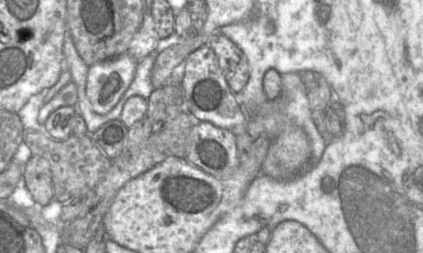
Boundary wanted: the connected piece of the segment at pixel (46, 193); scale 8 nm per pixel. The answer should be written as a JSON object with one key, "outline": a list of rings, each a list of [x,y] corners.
{"outline":[[[33,155],[27,161],[22,176],[37,204],[44,206],[54,199],[51,170],[47,160]]]}

